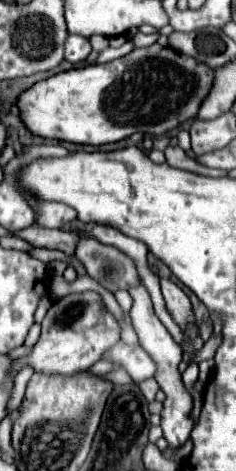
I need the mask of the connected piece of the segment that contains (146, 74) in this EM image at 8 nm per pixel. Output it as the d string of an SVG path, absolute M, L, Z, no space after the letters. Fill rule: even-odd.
M154 43L104 65L74 67L38 81L18 97L18 107L34 135L78 145L106 145L138 131L162 135L194 119L212 89L212 79L214 69Z

